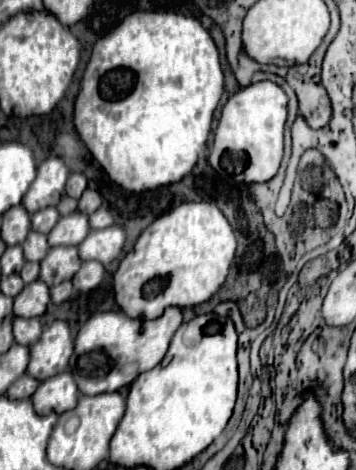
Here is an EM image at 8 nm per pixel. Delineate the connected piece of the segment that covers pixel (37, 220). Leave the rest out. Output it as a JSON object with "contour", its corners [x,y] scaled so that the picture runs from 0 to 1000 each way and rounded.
{"contour":[[[124,443],[124,447],[107,447],[90,455],[90,489],[101,494],[118,494],[118,498],[135,498],[152,477],[163,472],[169,455],[157,443]]]}

